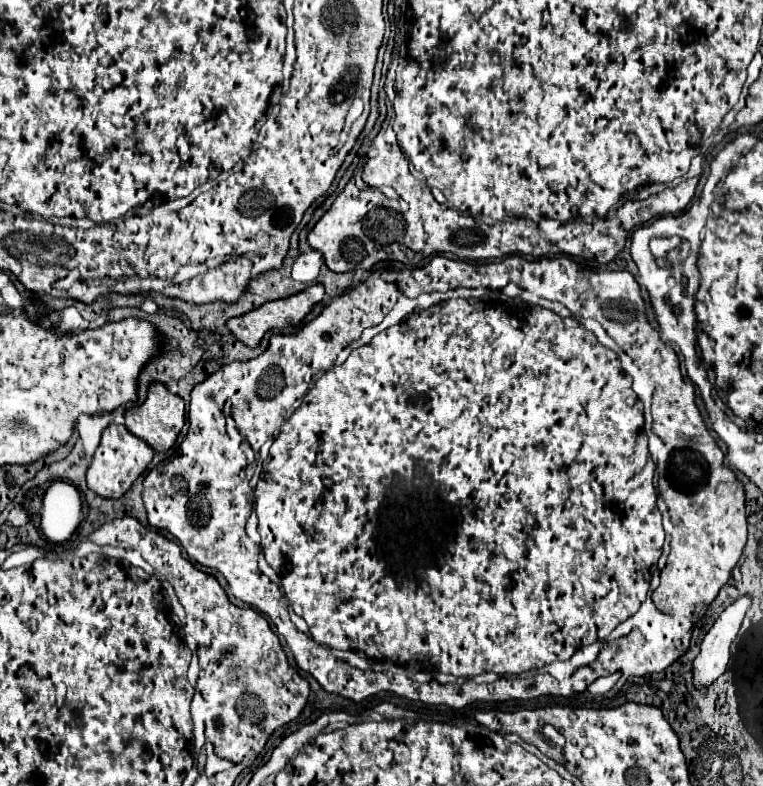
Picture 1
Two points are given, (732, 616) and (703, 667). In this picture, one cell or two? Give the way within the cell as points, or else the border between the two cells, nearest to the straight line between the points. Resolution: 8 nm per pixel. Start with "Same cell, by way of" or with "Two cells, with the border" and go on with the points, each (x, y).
Same cell, by way of (717, 642)

